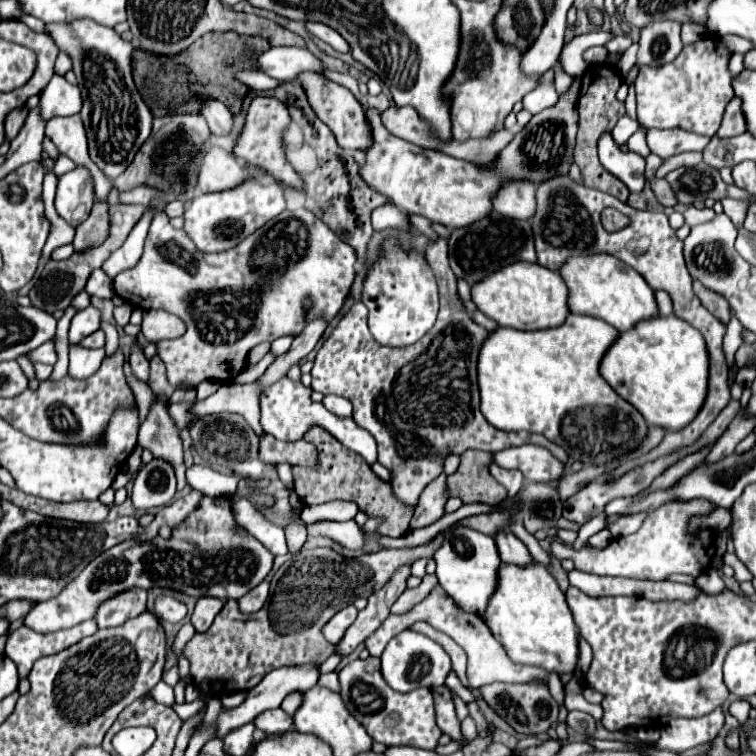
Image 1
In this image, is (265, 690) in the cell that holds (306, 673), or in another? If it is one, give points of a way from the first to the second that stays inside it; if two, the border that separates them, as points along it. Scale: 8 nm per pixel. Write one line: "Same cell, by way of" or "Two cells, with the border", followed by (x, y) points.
Same cell, by way of (271, 686)

